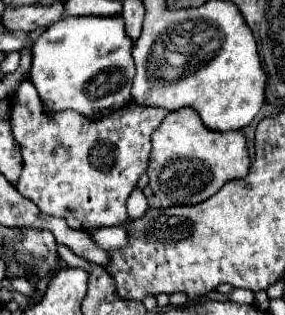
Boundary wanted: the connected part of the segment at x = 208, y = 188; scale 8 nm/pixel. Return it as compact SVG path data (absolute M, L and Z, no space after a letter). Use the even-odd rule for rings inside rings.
M190 107L172 111L152 135L152 153L148 177L154 195L162 207L196 205L212 197L232 179L244 179L250 169L246 137L242 131L218 133L200 123L200 117Z

